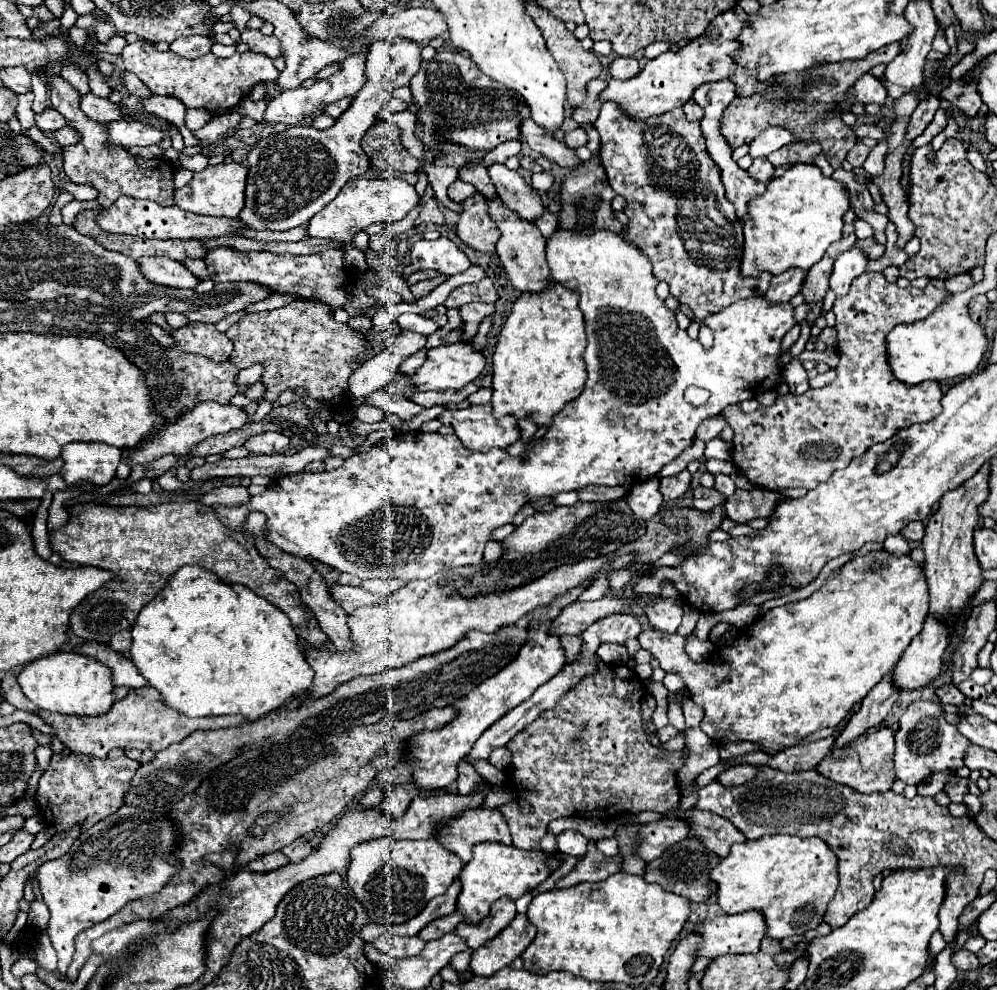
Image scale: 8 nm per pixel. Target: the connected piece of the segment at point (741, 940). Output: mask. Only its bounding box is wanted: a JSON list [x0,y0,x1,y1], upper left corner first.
[692,910,764,958]

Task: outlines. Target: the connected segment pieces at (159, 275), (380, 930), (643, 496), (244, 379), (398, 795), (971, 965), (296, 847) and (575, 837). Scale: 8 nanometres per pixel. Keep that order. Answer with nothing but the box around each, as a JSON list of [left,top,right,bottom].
[[138,258,202,288],[360,922,388,942],[628,476,662,520],[236,364,262,386],[380,786,412,820],[952,950,980,972],[282,838,312,864],[556,830,588,856]]

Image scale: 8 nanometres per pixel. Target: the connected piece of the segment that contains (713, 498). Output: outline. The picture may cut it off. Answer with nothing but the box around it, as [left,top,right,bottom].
[692,488,726,512]

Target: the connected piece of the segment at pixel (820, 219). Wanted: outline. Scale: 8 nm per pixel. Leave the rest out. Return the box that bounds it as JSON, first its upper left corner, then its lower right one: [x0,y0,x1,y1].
[740,166,850,278]

